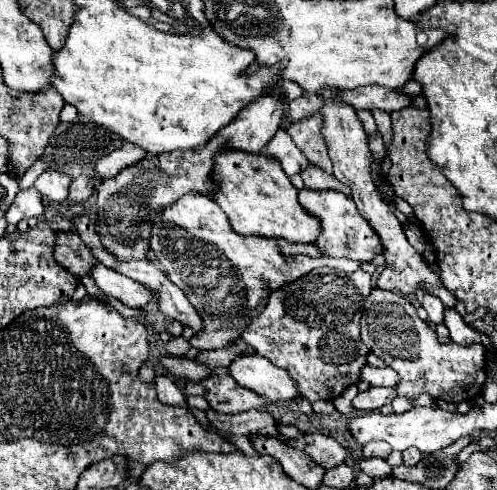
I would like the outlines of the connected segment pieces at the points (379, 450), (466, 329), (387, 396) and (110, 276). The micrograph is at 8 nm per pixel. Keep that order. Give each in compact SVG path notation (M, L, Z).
M371 441L363 447L363 455L365 457L379 457L379 459L385 459L387 455L391 453L391 447L383 441Z
M445 309L445 325L449 329L451 341L455 341L455 343L467 345L467 343L481 339L481 335L475 329L471 329L455 309Z
M371 387L369 391L359 393L353 399L353 407L357 411L377 411L383 405L389 405L395 397L397 397L395 389L389 389L389 387Z
M95 263L91 267L89 275L95 279L97 287L103 293L123 301L127 307L143 307L145 303L149 303L153 299L151 291L145 289L141 283L105 267L103 263Z

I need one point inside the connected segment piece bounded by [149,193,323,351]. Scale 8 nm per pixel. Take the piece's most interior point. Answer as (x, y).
(227, 278)

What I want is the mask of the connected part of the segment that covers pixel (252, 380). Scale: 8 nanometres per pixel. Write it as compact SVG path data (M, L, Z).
M259 353L235 357L235 361L229 365L229 373L239 385L267 397L271 403L299 397L295 381L289 377L289 373L281 367L275 367Z

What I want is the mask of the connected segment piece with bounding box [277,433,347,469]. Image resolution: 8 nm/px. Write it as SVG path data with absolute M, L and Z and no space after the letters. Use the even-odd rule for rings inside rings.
M305 433L301 439L285 439L281 435L277 435L277 437L283 439L291 447L305 451L313 461L317 461L325 469L331 469L331 467L343 463L347 457L345 447L339 445L333 437L323 435L323 433Z

